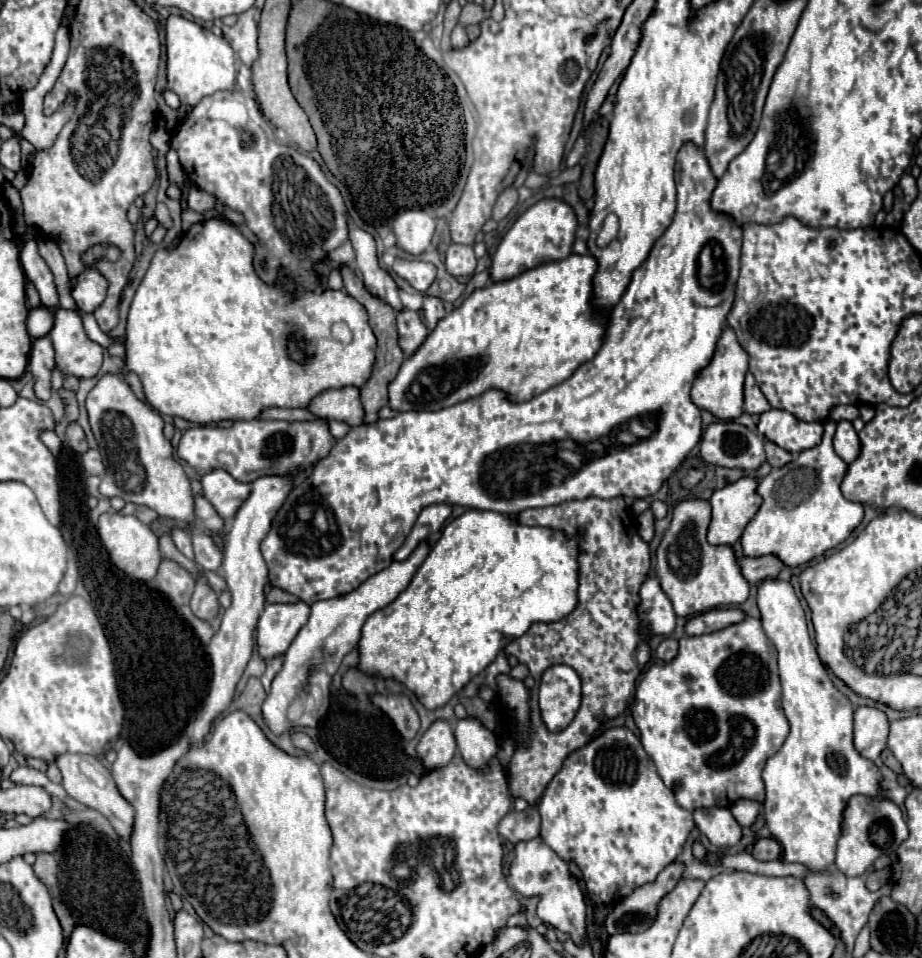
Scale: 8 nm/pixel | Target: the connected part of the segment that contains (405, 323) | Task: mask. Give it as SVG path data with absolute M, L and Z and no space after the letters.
M402 308L398 312L398 336L400 336L398 340L400 348L404 350L406 356L414 354L414 350L418 350L418 346L426 340L428 326L418 310Z

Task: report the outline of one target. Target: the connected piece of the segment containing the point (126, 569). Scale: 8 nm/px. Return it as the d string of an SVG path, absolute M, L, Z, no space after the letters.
M102 514L98 524L98 538L104 544L104 548L108 550L110 562L124 574L128 574L134 580L142 580L148 582L156 576L158 564L162 560L162 554L158 550L158 536L146 526L142 524L136 516L122 516L122 514Z

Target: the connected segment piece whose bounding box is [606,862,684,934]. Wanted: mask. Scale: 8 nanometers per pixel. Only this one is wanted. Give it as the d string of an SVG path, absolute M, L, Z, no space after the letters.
M672 862L666 866L654 882L648 882L634 890L630 896L622 898L616 908L606 918L608 934L620 932L642 932L654 924L660 900L674 890L684 874L682 862Z

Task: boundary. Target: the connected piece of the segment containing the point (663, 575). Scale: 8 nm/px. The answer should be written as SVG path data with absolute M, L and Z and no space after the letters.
M688 500L680 502L674 508L672 514L672 524L666 530L660 546L658 546L658 566L656 566L656 576L660 580L662 590L666 596L672 600L676 616L682 618L692 618L696 614L702 614L710 608L716 606L730 606L730 604L742 604L748 598L750 584L742 578L734 550L730 546L710 546L706 542L706 530L710 522L710 504L706 500Z

